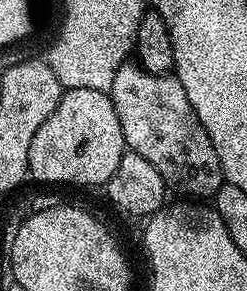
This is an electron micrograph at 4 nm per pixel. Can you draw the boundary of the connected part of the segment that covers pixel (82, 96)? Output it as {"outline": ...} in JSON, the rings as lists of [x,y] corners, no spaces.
{"outline":[[[93,88],[64,89],[57,108],[53,108],[53,116],[37,128],[37,136],[33,136],[33,144],[29,146],[30,177],[39,182],[68,182],[71,186],[102,187],[117,172],[117,164],[121,164],[121,156],[125,147],[121,120],[117,120],[117,108],[113,108],[110,93]]]}

